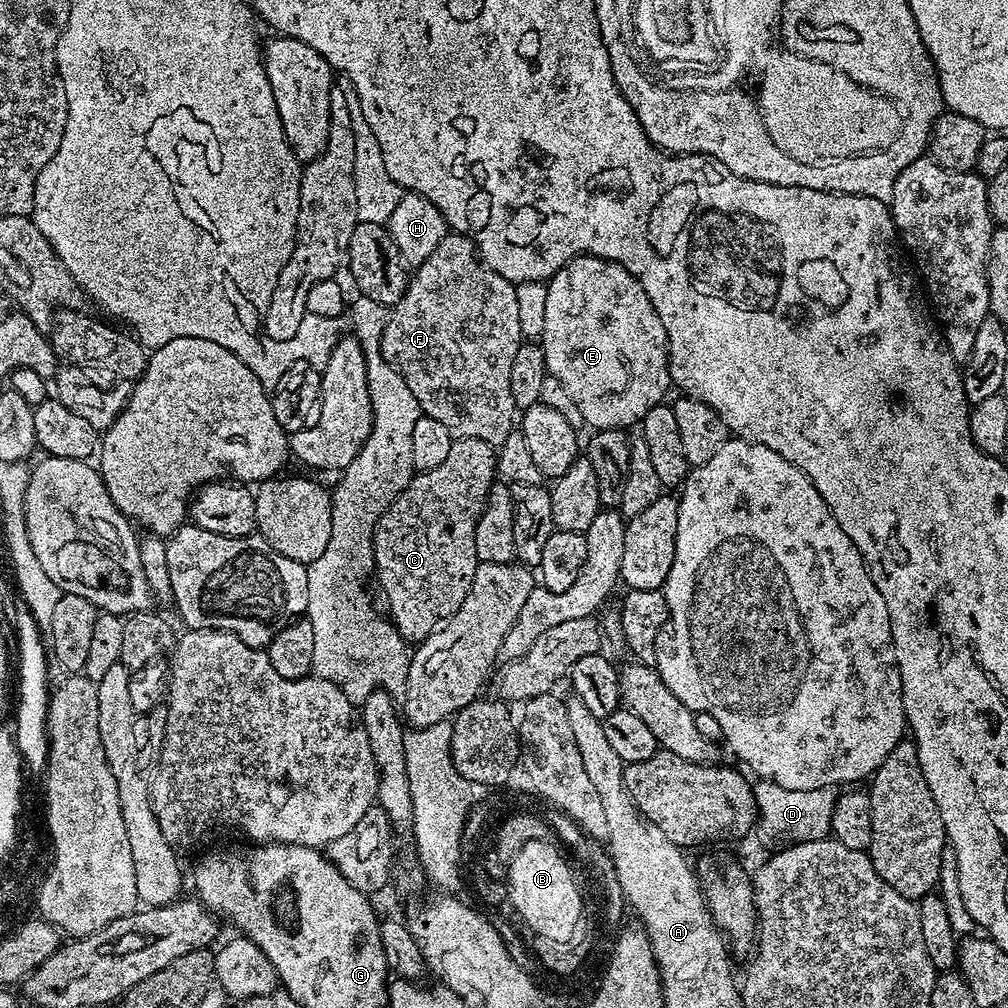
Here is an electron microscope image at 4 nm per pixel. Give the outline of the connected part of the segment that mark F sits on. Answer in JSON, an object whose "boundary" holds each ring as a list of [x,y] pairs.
{"boundary":[[[449,234],[442,238],[442,242],[438,242],[434,254],[430,254],[430,258],[426,258],[426,262],[415,265],[408,282],[408,289],[405,290],[404,296],[391,309],[386,322],[386,330],[382,330],[380,353],[387,364],[394,366],[394,370],[398,370],[398,374],[402,374],[402,378],[406,378],[406,386],[410,386],[414,398],[418,398],[418,406],[423,415],[434,418],[437,422],[442,422],[442,426],[446,426],[446,430],[450,430],[450,434],[457,440],[482,438],[482,442],[498,446],[502,442],[506,442],[508,435],[514,431],[514,421],[518,416],[516,403],[510,394],[510,366],[514,366],[514,354],[518,354],[521,343],[516,285],[506,278],[502,278],[502,274],[498,274],[484,265],[484,261],[480,259],[480,253],[476,251],[476,243],[471,236],[467,234]]]}

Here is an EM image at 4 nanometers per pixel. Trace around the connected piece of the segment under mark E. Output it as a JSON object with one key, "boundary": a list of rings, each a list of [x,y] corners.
{"boundary":[[[576,256],[547,281],[547,296],[545,309],[545,325],[543,334],[540,337],[540,345],[543,353],[546,354],[546,364],[549,375],[558,379],[569,393],[569,397],[577,403],[578,410],[582,413],[582,418],[587,427],[594,430],[627,429],[628,426],[637,425],[643,418],[647,410],[652,409],[656,404],[663,403],[668,388],[672,383],[669,378],[669,358],[668,339],[666,338],[665,327],[662,320],[658,318],[657,311],[654,310],[653,303],[647,297],[645,290],[637,279],[633,278],[623,266],[618,263],[611,263],[606,259],[597,256]]]}

